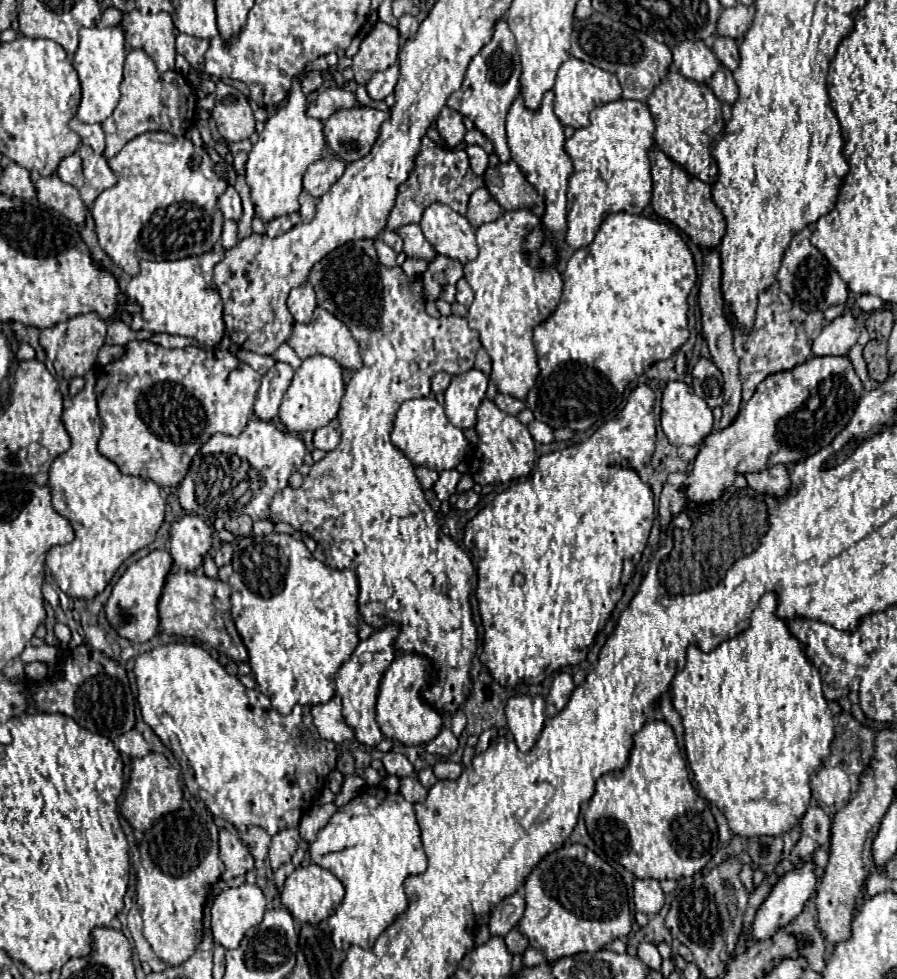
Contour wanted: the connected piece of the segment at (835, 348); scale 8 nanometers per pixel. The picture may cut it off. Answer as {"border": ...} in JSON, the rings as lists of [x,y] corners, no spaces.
{"border":[[[846,308],[838,318],[822,328],[812,344],[812,354],[816,356],[846,356],[860,336],[860,324]]]}

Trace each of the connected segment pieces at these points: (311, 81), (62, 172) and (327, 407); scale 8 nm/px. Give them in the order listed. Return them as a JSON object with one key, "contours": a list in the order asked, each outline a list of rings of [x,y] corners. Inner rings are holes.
{"contours":[[[[310,70],[310,72],[306,74],[306,78],[302,80],[302,90],[304,90],[304,94],[310,94],[310,92],[318,90],[318,88],[322,86],[323,81],[323,77],[320,76],[318,70]]],[[[76,152],[70,154],[70,156],[66,156],[64,160],[60,160],[56,172],[58,172],[58,176],[64,182],[68,182],[68,184],[72,184],[76,188],[80,188],[82,182],[84,182],[84,176],[82,176],[82,160],[80,160],[80,156]]],[[[310,356],[294,372],[292,384],[286,390],[280,406],[280,420],[290,432],[308,432],[308,430],[314,432],[336,418],[342,396],[344,396],[344,380],[340,364],[328,356]]]]}

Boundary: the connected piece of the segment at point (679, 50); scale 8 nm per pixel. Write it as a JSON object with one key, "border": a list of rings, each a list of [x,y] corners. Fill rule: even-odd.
{"border":[[[684,40],[684,44],[678,44],[672,50],[672,54],[674,66],[680,70],[680,74],[696,82],[708,82],[720,68],[718,58],[702,40]]]}

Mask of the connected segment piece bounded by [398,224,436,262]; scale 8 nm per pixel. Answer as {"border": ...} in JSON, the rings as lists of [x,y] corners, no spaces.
{"border":[[[408,224],[398,230],[400,238],[404,240],[404,252],[408,258],[422,258],[426,262],[432,262],[436,258],[434,248],[426,238],[422,238],[422,230],[418,224]]]}

